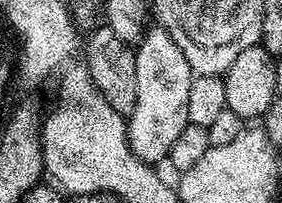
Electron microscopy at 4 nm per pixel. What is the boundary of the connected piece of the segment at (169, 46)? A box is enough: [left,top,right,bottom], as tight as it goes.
[126,27,196,162]

